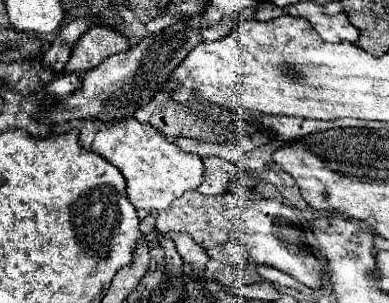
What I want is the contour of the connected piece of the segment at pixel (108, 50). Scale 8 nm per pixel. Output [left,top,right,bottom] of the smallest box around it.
[66,25,130,73]

